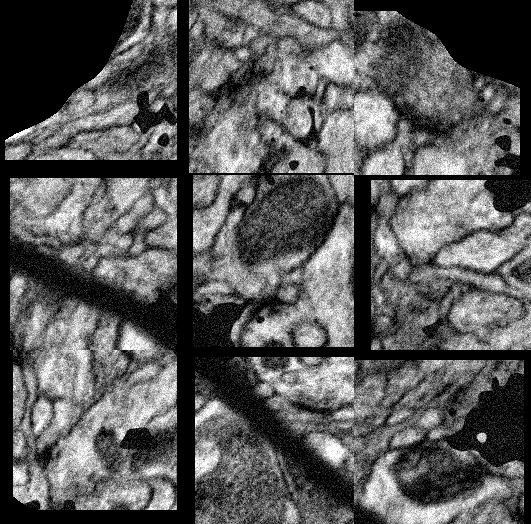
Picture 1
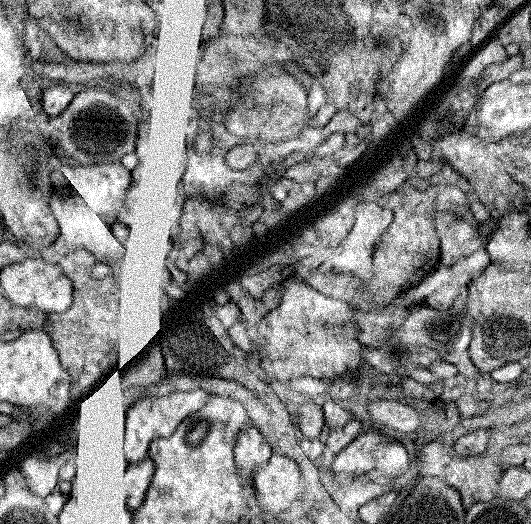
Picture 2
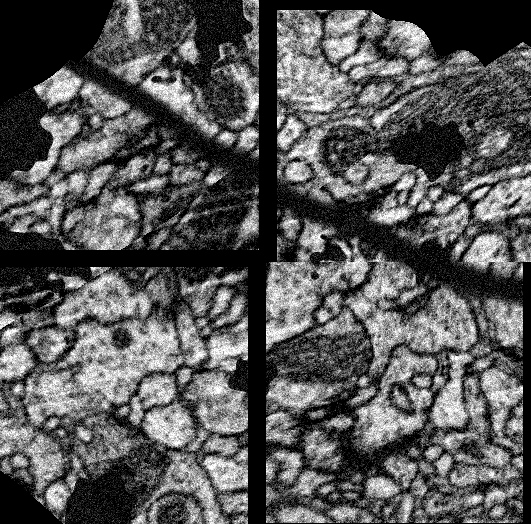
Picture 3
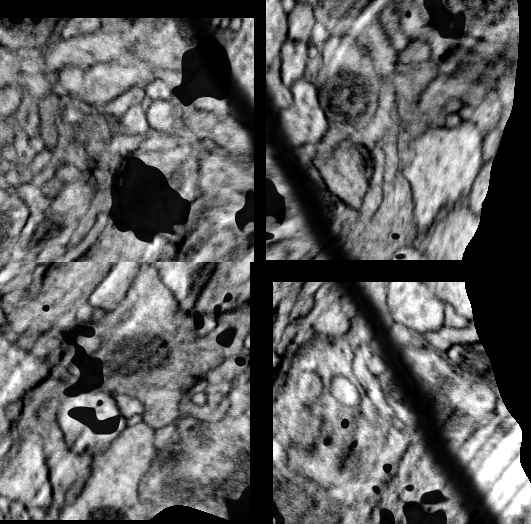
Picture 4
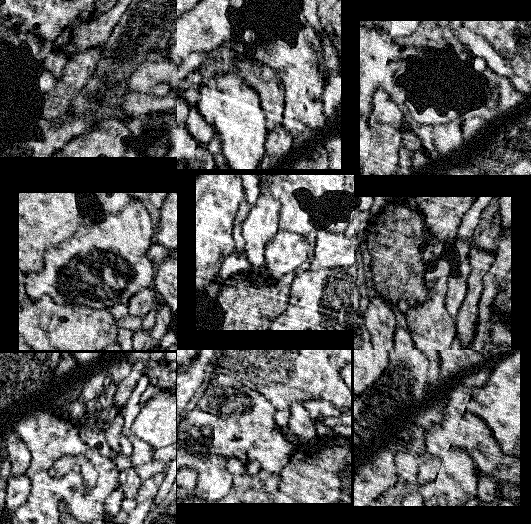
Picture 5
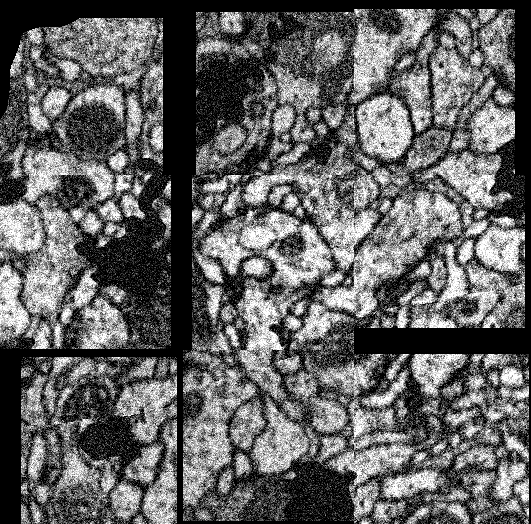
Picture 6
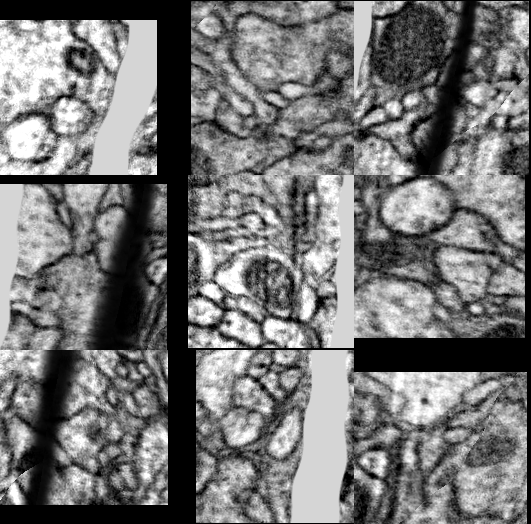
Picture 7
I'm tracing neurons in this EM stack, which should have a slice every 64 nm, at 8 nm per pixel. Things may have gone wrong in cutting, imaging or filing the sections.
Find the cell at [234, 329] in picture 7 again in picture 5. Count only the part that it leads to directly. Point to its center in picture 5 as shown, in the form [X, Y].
[472, 435]

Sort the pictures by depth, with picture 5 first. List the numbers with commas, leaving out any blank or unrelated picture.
5, 1, 3, 6, 4, 2, 7

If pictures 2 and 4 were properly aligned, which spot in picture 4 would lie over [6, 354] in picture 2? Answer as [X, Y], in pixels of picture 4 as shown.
[449, 184]

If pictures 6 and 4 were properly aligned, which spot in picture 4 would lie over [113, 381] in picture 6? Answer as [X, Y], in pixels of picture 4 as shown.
[339, 133]

